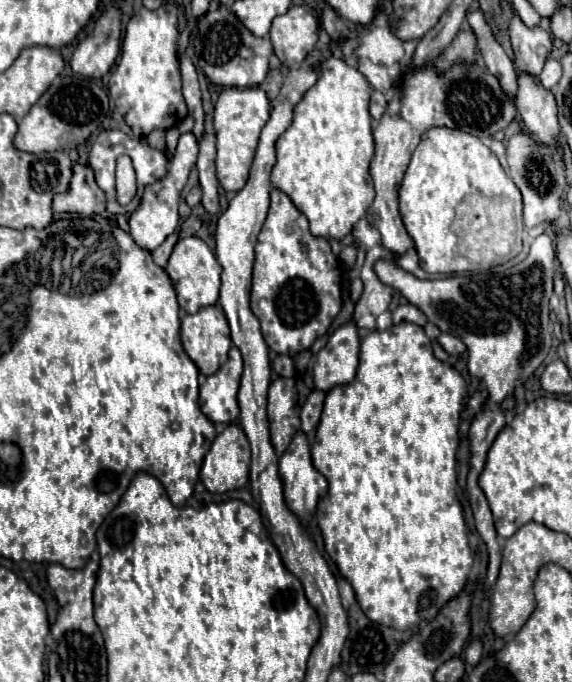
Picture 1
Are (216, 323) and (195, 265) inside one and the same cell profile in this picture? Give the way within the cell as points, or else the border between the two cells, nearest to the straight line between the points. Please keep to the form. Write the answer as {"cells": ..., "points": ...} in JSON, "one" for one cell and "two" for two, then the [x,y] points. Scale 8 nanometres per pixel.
{"cells":"two","points":[[184,314],[194,314],[197,313],[200,309],[203,309],[204,307],[209,307],[218,304]]}

